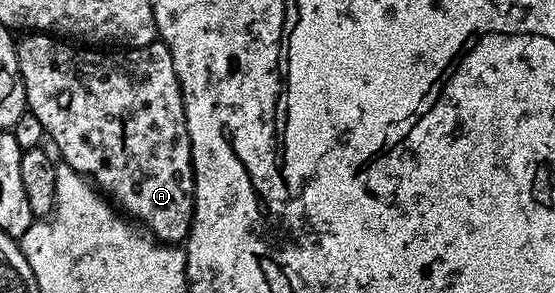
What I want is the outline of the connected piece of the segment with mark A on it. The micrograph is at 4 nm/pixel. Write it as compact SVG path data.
M37 31L27 32L19 36L16 41L18 47L18 66L22 82L26 88L26 108L29 113L36 115L42 124L42 132L47 138L54 140L53 148L58 148L57 156L65 164L71 165L77 173L89 179L131 222L137 223L146 232L157 237L159 241L181 246L190 236L190 224L194 222L194 164L192 151L188 139L188 123L184 115L182 102L182 88L176 75L176 67L172 67L172 55L161 39L155 39L144 47L135 49L118 49L117 51L103 51L98 47L79 47L66 39Z

